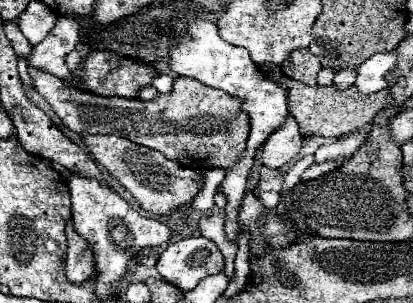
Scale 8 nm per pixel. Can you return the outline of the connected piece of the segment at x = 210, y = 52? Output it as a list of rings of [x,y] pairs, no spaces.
[[[194,16],[194,18],[186,20],[186,22],[190,26],[186,28],[184,34],[176,34],[176,32],[170,34],[174,38],[174,42],[170,42],[170,48],[168,48],[168,56],[170,56],[168,66],[170,66],[170,70],[180,74],[180,76],[196,78],[206,86],[220,88],[220,90],[224,90],[224,92],[228,92],[232,96],[244,98],[242,106],[248,112],[248,116],[252,118],[252,130],[250,130],[250,136],[248,136],[246,150],[240,154],[240,160],[236,162],[234,168],[224,170],[226,176],[224,176],[224,180],[220,184],[226,198],[228,198],[228,204],[226,204],[226,234],[228,234],[228,238],[232,242],[236,242],[236,238],[240,234],[238,206],[240,206],[240,200],[244,198],[248,172],[254,166],[254,156],[256,156],[258,148],[268,140],[268,136],[272,132],[282,128],[282,124],[286,122],[286,118],[288,118],[288,108],[286,108],[288,96],[284,96],[284,88],[276,88],[274,80],[268,80],[268,78],[262,76],[262,72],[256,68],[256,64],[252,64],[246,48],[226,44],[220,38],[218,28],[212,22],[202,20],[198,16]]]

